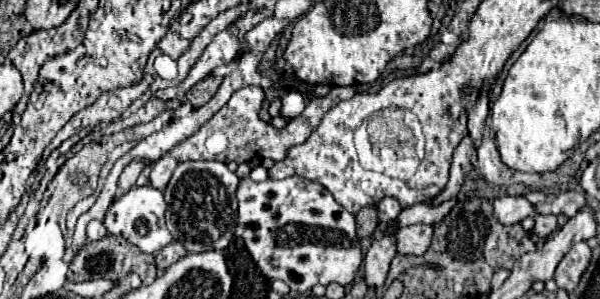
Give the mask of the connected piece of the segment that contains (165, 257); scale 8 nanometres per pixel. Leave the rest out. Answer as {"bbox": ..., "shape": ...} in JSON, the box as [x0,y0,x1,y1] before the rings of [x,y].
{"bbox":[155,241,187,271],"shape":[[[173,241],[173,243],[169,243],[165,249],[161,249],[161,251],[155,255],[155,265],[163,271],[163,269],[167,269],[169,265],[173,265],[177,259],[181,259],[181,257],[185,257],[185,255],[187,255],[185,247],[183,247],[179,241]]]}

